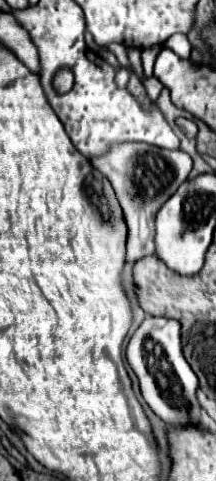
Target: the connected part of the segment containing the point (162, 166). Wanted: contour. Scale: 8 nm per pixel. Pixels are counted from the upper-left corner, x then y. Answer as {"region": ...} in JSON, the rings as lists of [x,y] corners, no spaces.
{"region":[[[115,144],[107,156],[91,160],[93,166],[109,178],[115,194],[123,206],[129,240],[127,240],[127,262],[137,262],[139,258],[151,256],[155,252],[155,214],[169,200],[171,194],[187,180],[191,172],[191,158],[183,150],[161,150],[149,144]]]}

